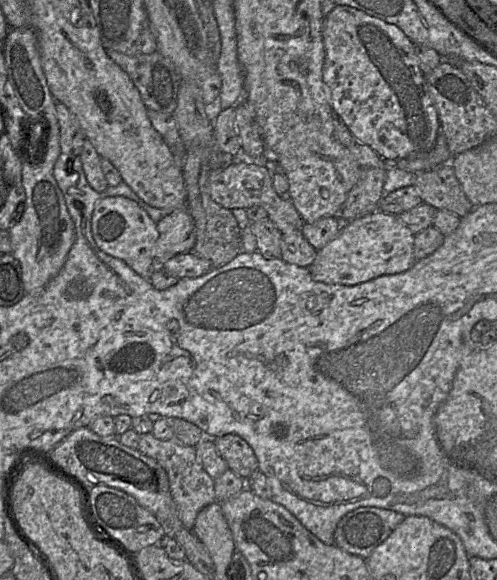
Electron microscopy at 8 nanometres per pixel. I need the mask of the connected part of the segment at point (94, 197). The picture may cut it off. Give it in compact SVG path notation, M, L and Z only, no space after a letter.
M61 154L55 163L53 176L63 193L65 203L74 209L78 220L81 221L82 213L78 212L75 206L82 209L82 204L85 204L83 222L91 221L94 208L102 199L102 194L95 191L88 183L80 157Z

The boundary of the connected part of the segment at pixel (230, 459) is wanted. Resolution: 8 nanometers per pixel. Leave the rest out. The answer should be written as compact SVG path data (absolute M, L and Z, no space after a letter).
M226 434L214 439L218 453L242 479L248 479L258 471L258 460L249 444L237 434Z

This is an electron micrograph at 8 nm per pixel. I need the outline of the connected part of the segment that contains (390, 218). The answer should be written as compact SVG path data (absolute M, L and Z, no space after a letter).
M377 209L344 223L339 234L317 250L315 260L306 268L313 280L339 285L356 285L380 276L403 273L416 262L414 236L397 216Z

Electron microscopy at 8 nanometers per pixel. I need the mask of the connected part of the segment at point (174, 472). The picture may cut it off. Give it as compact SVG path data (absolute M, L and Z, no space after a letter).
M150 432L139 435L137 450L157 461L166 471L171 497L176 506L178 517L185 528L192 530L198 513L205 506L216 501L214 479L200 464L195 447L183 445L174 438L159 440Z

